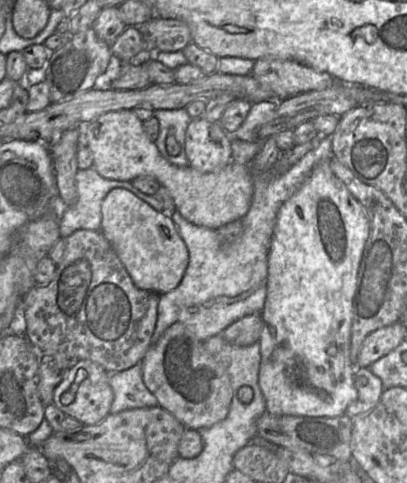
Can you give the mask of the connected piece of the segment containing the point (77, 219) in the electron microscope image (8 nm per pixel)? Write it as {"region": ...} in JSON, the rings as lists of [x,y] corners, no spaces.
{"region":[[[91,167],[84,170],[78,170],[75,176],[75,184],[78,192],[78,199],[73,206],[67,207],[60,218],[60,237],[68,238],[77,230],[87,229],[92,231],[100,231],[102,221],[102,202],[107,194],[114,188],[124,188],[138,198],[149,204],[158,212],[164,211],[163,205],[154,197],[144,194],[130,181],[116,181],[102,177],[95,168]]]}

